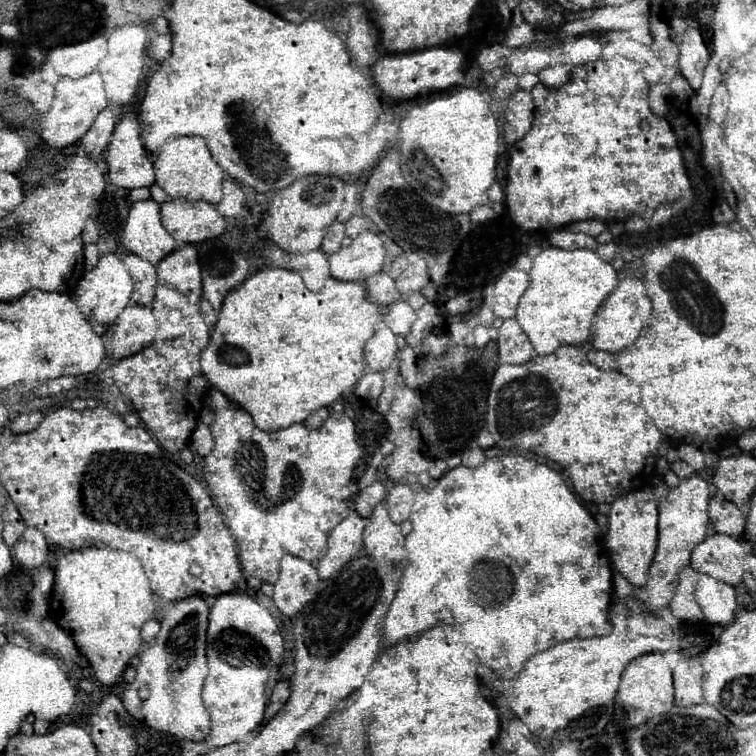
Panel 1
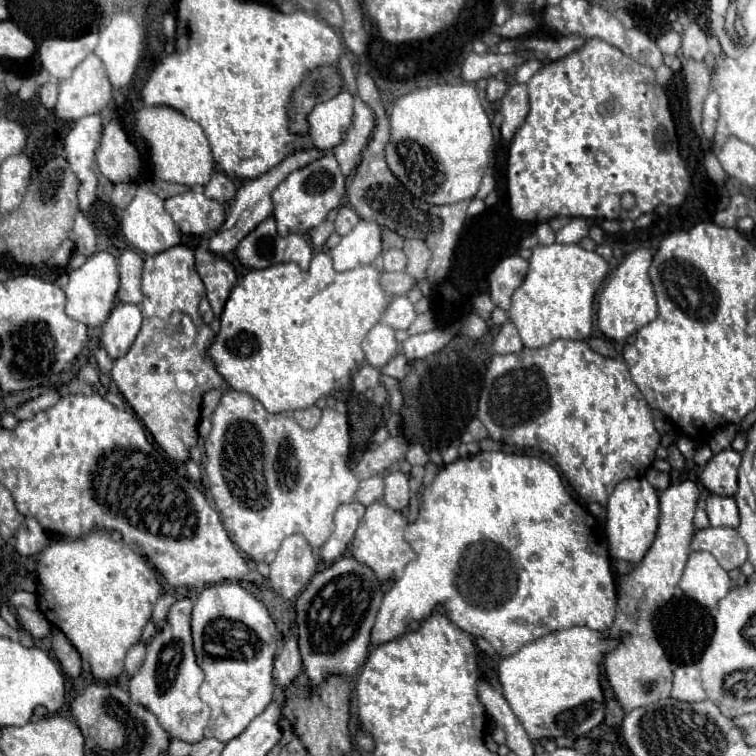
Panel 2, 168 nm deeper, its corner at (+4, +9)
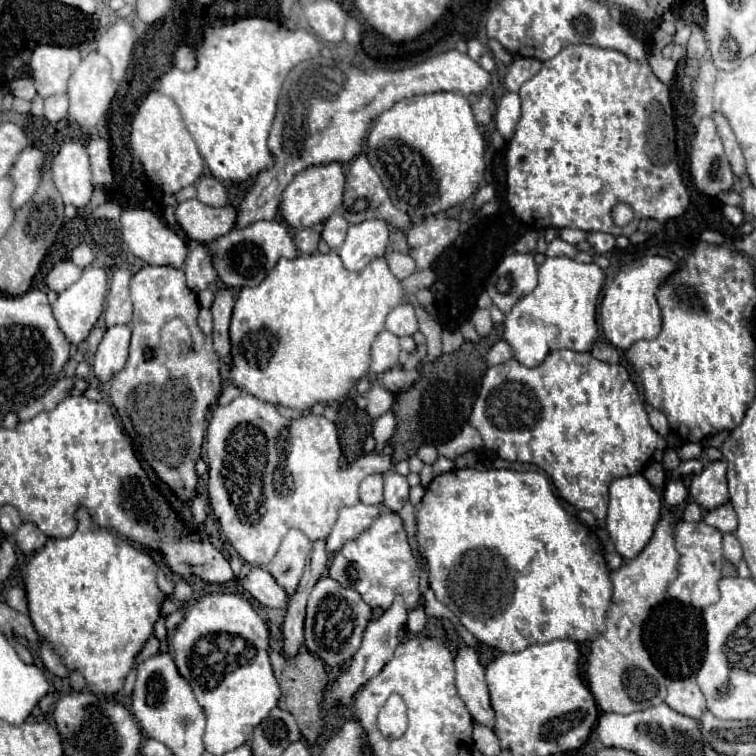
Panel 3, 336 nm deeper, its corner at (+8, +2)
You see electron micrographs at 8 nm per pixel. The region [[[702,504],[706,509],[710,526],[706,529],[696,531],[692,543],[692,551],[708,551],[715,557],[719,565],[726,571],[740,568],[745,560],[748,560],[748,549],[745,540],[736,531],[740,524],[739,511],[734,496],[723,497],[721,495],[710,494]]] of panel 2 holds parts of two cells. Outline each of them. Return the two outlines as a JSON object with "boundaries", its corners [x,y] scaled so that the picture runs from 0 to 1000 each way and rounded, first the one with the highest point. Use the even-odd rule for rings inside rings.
{"boundaries":[[[[939,652],[937,656],[929,667],[934,673],[939,697],[968,697],[975,701],[979,683],[971,656],[956,657]]],[[[939,697],[921,702],[915,729],[937,729],[960,755],[979,751],[989,741],[985,714],[968,697]]]]}

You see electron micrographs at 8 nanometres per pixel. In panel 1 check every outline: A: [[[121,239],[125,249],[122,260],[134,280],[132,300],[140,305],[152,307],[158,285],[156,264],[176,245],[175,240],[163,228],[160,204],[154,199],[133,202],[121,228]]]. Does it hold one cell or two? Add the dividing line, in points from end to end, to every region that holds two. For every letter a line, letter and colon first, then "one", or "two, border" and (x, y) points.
A: two, border (125, 252), (136, 253), (155, 265)

